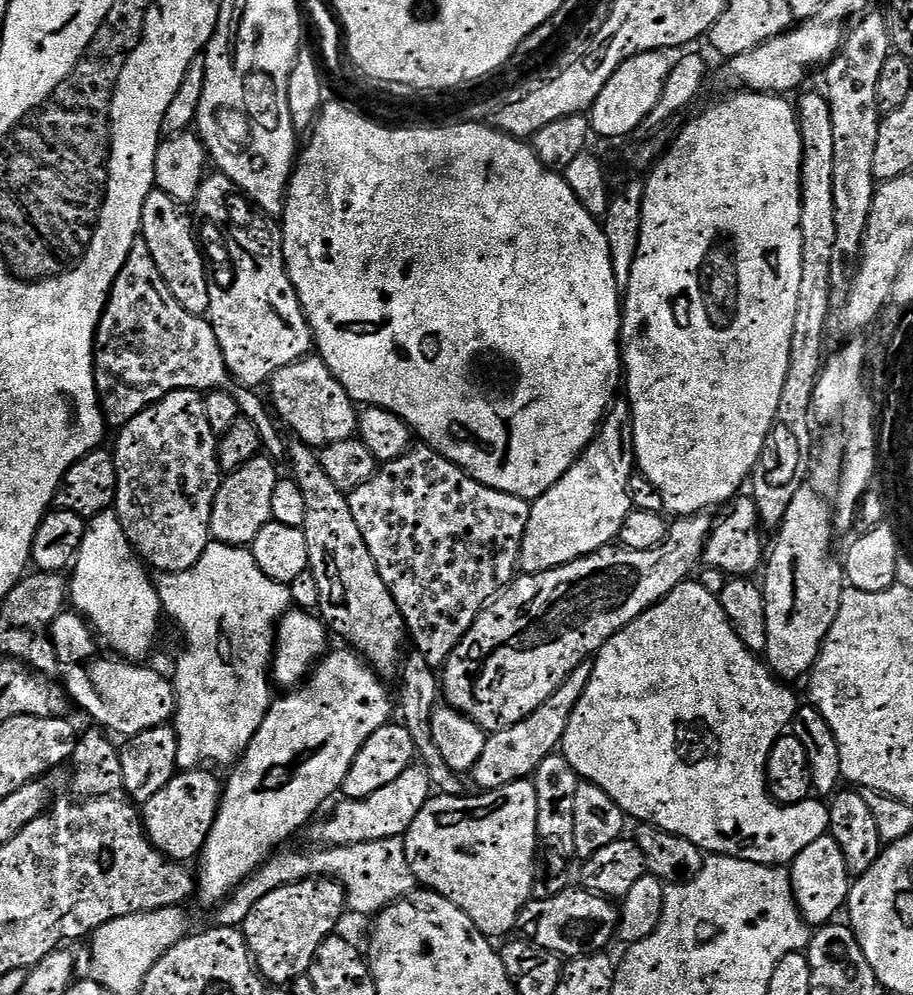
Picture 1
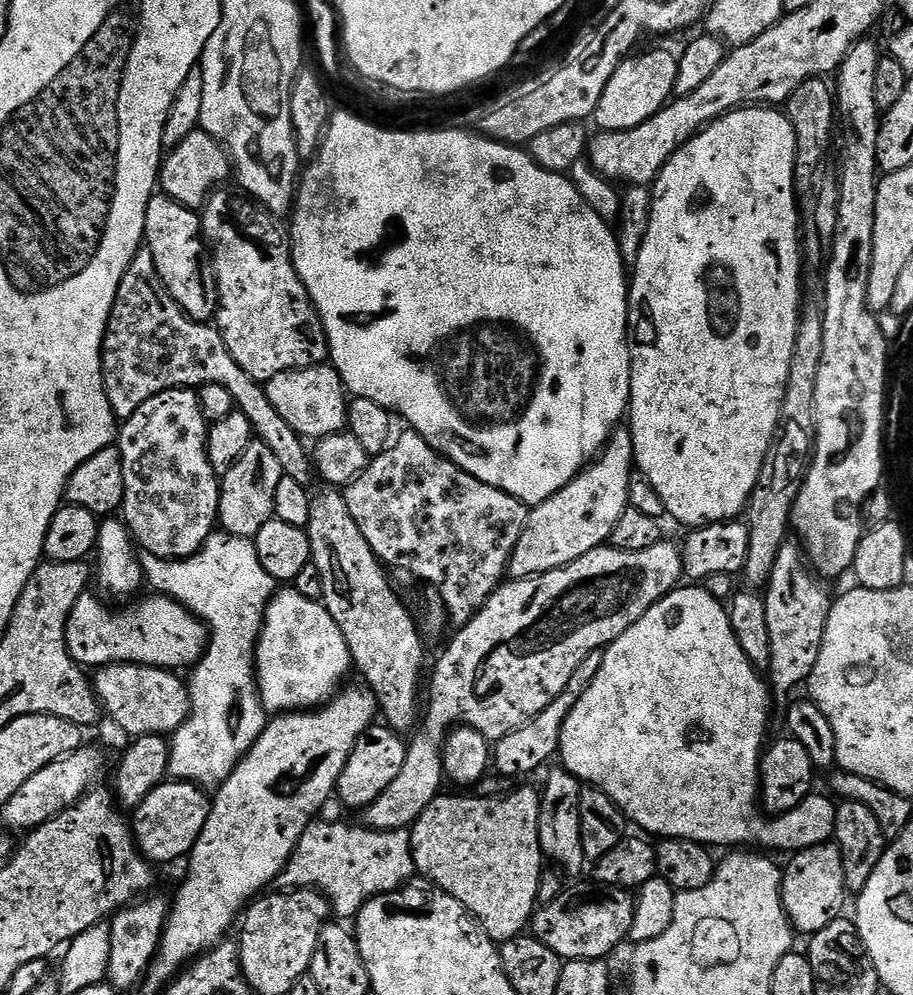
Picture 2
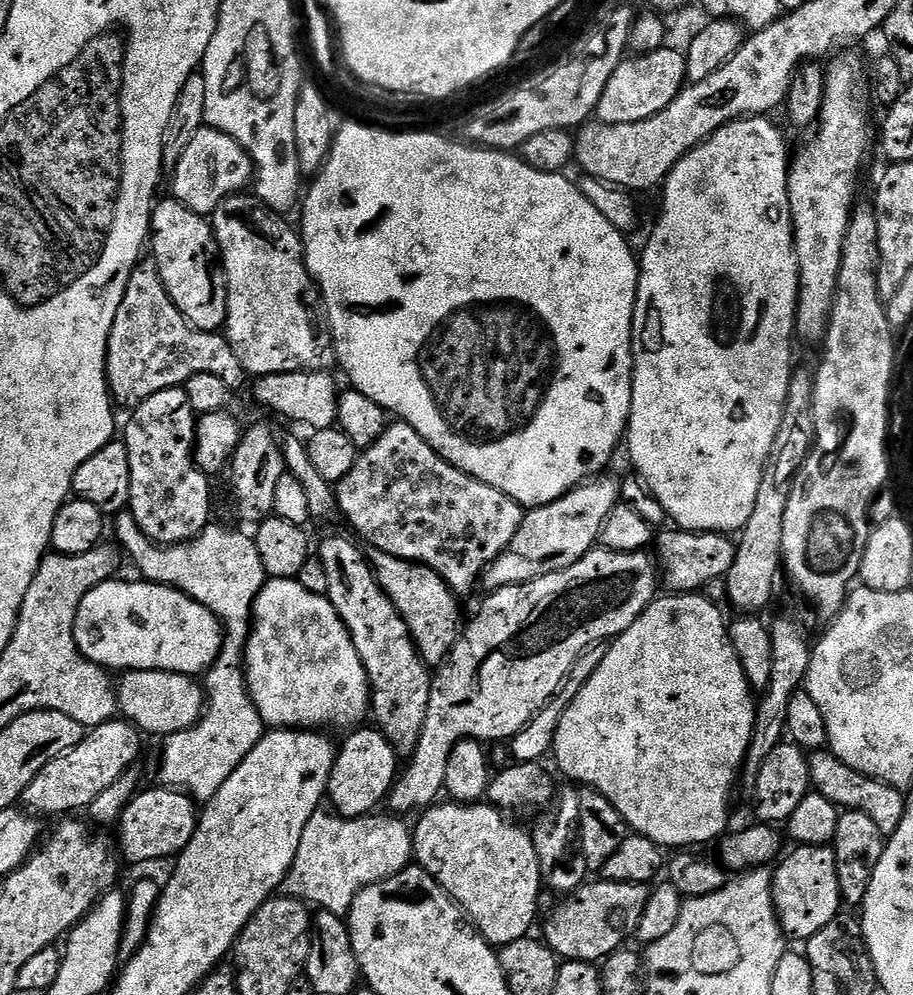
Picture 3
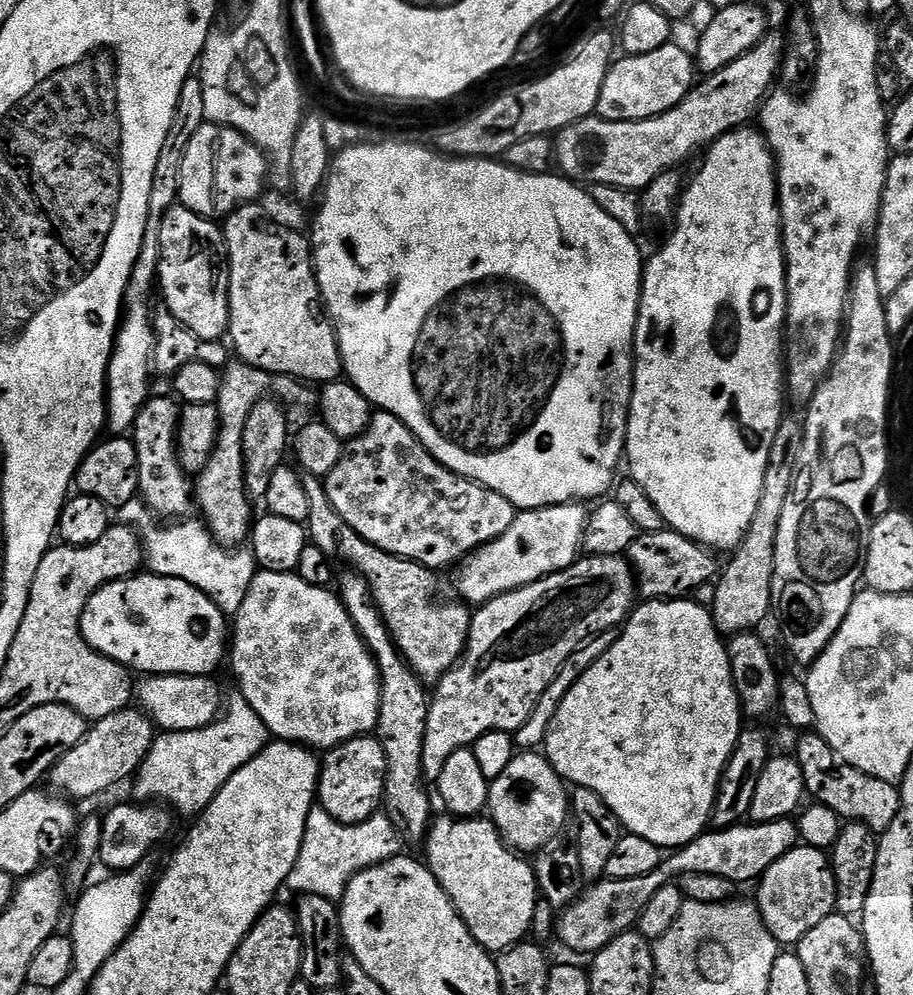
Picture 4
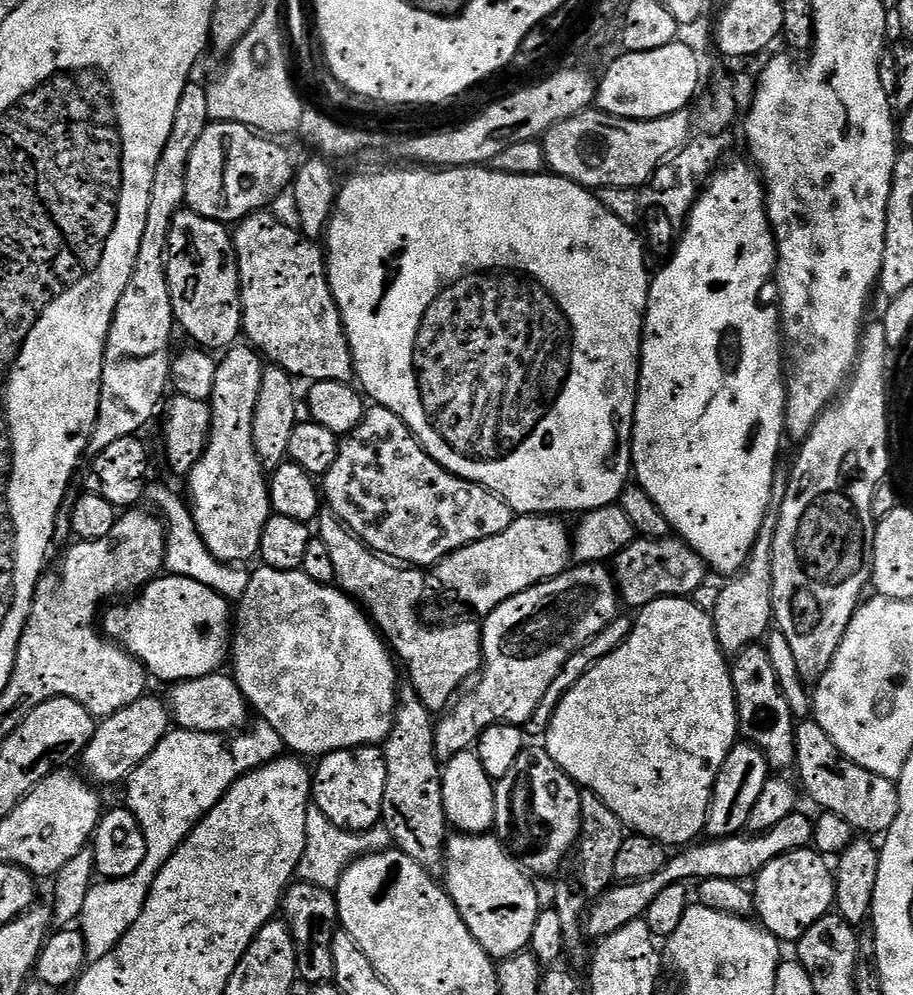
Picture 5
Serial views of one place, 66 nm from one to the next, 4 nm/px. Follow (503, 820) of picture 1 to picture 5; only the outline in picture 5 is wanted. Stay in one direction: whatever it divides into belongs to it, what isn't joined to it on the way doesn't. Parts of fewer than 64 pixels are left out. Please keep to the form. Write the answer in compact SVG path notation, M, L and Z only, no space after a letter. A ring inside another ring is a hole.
M452 834L449 835L444 846L443 887L454 902L462 922L474 934L478 946L486 950L488 955L497 961L507 956L513 956L525 951L530 942L530 934L534 934L534 922L538 918L542 907L540 896L532 885L533 877L520 867L518 861L511 856L508 849L495 835L492 834Z

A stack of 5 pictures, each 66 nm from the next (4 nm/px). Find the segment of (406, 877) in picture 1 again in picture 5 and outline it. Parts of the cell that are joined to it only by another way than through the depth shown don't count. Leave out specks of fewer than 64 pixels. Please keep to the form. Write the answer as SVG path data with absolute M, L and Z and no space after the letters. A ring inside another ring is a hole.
M309 807L306 814L306 850L302 850L296 876L301 884L313 884L319 888L334 890L346 869L360 856L369 852L387 852L393 847L390 830L383 823L376 824L365 832L342 830L322 814L322 810Z

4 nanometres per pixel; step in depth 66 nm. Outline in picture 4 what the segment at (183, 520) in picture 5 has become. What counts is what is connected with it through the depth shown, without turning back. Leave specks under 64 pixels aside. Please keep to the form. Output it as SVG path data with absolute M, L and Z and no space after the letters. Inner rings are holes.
M137 498L115 509L121 525L134 526L144 546L144 558L149 573L178 578L197 587L202 594L212 599L225 614L234 614L242 606L250 584L255 578L258 565L247 547L224 548L208 531L200 518L188 518L183 522L172 522L169 528L156 528L157 521L143 500ZM153 520L153 521L152 521Z

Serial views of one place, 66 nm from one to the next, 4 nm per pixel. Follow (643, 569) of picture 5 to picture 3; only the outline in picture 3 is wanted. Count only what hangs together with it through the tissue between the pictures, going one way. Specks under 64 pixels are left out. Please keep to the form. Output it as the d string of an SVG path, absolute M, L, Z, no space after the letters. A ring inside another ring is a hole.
M671 530L655 537L654 560L658 565L659 575L669 593L696 594L706 582L723 580L727 577L730 566L734 564L736 544L731 535L723 532L685 532Z

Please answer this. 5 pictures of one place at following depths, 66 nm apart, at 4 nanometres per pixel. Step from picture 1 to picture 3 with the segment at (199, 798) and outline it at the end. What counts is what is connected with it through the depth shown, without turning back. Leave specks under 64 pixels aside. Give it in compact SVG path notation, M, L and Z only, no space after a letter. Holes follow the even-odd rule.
M155 786L137 791L122 810L119 818L119 855L132 864L148 864L151 860L168 860L180 855L181 850L194 838L198 819L198 804L186 792L167 786Z

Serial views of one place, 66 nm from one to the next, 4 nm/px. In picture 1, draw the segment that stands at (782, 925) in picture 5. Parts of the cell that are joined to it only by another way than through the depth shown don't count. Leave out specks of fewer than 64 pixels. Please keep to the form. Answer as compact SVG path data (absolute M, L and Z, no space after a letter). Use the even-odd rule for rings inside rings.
M831 834L818 838L818 842L810 842L798 858L790 865L792 873L792 893L796 905L800 907L804 921L810 926L823 926L833 923L836 916L841 915L842 909L848 903L848 892L853 886L846 866L845 855L841 846Z

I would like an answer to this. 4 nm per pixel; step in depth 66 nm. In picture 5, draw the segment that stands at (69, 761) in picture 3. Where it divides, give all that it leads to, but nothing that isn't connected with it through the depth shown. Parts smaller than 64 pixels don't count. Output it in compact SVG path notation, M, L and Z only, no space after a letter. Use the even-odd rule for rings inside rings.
M146 694L138 698L138 702L130 702L122 710L103 717L97 723L94 738L84 748L82 761L83 771L89 781L100 784L116 784L127 781L128 776L150 754L154 754L154 746L162 742L162 738L170 731L170 713L168 705L153 694ZM88 771L88 772L87 772ZM97 780L97 781L96 781ZM100 783L100 784L99 784Z

